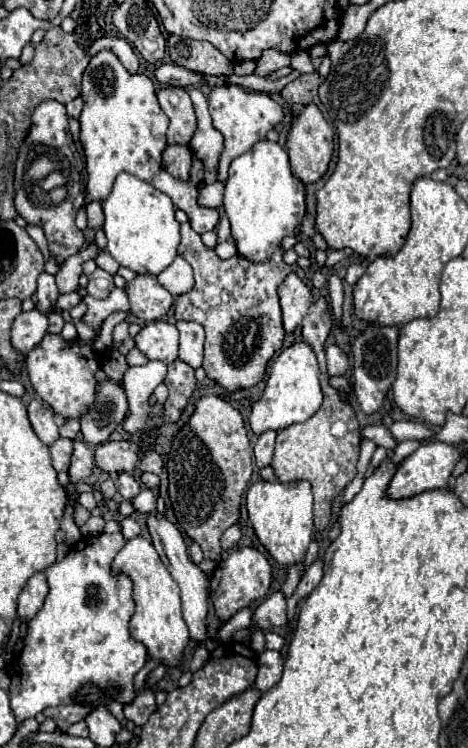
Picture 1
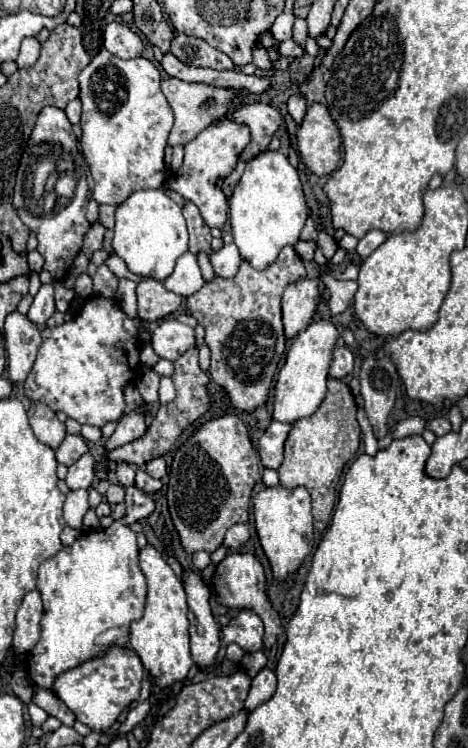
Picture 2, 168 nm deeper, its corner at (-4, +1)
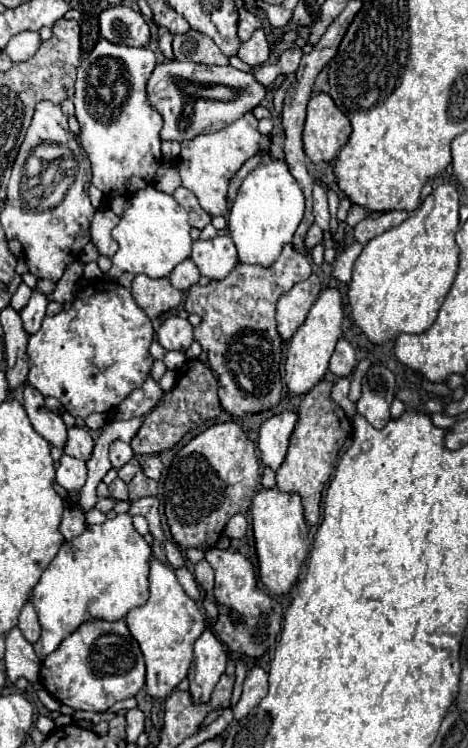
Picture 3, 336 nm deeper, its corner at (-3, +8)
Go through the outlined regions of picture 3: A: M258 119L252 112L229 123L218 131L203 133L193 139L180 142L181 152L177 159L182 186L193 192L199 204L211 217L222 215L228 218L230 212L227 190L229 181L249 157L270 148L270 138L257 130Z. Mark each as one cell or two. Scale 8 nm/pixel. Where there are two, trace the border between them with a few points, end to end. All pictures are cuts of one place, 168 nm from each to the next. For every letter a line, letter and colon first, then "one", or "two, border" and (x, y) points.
A: one

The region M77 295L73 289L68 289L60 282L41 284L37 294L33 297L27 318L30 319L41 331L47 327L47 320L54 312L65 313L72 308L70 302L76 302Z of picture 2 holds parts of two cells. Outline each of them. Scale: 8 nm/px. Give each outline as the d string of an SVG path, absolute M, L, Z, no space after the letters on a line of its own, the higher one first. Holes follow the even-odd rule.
M53 281L53 288L56 310L65 313L72 308L70 302L72 302L72 300L76 302L77 295L73 289L66 288L60 282Z
M53 283L41 284L28 309L27 318L34 322L41 331L47 327L47 320L56 311Z

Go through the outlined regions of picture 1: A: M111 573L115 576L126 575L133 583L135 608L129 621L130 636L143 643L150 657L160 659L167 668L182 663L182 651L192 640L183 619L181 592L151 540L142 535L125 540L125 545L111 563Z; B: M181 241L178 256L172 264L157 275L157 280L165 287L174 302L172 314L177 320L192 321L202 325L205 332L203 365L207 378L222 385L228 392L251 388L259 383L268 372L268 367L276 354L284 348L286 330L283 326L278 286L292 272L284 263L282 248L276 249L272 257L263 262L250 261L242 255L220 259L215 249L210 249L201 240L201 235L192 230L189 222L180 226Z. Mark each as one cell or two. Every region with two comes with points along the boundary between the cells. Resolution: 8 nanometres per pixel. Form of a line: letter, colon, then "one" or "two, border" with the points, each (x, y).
A: one
B: two, border (178, 255), (190, 265), (194, 281), (189, 290), (173, 298)

